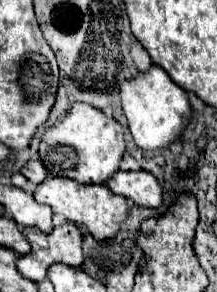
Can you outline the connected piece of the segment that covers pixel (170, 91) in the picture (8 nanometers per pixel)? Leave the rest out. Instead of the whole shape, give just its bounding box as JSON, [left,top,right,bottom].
[121,64,191,150]

